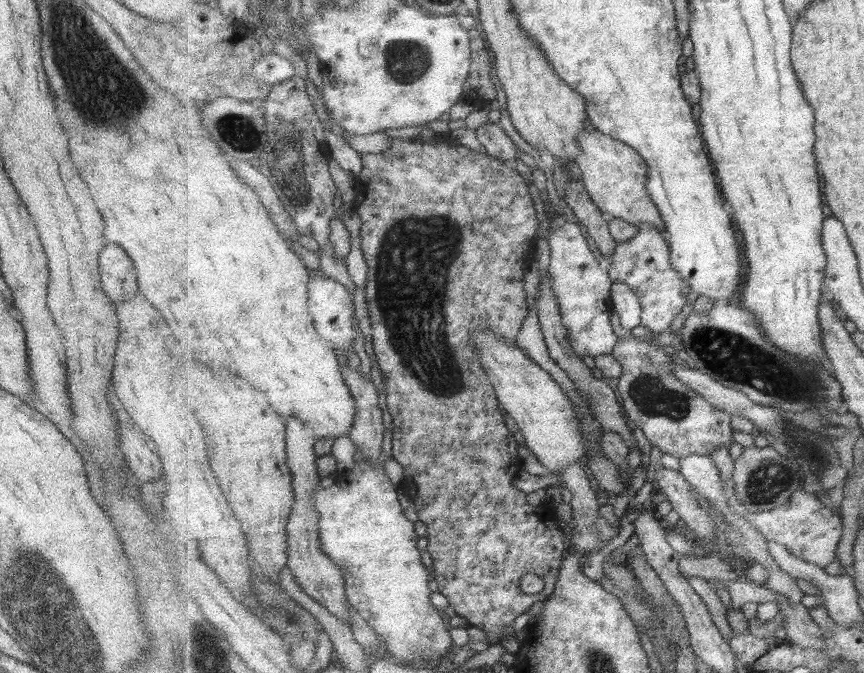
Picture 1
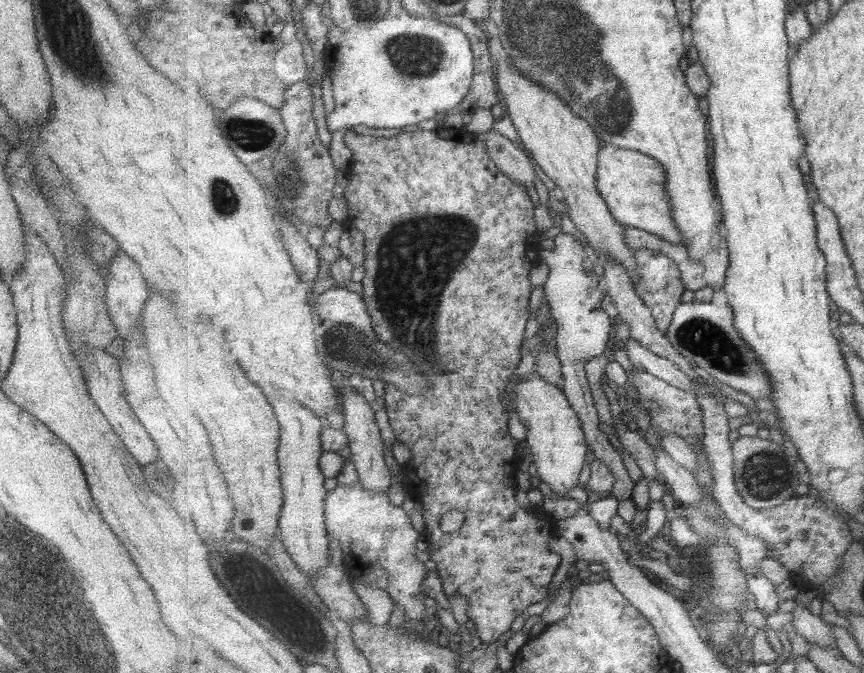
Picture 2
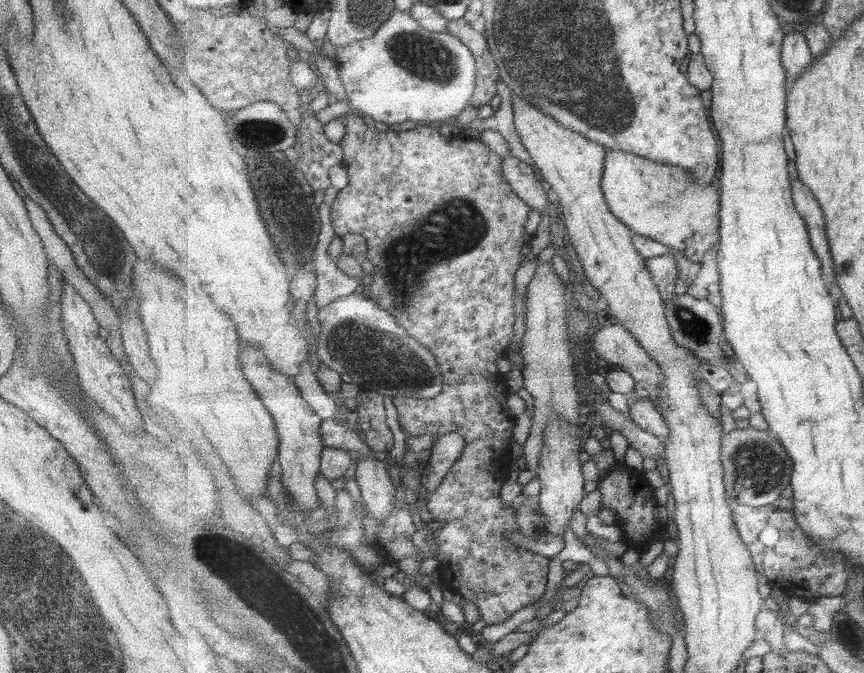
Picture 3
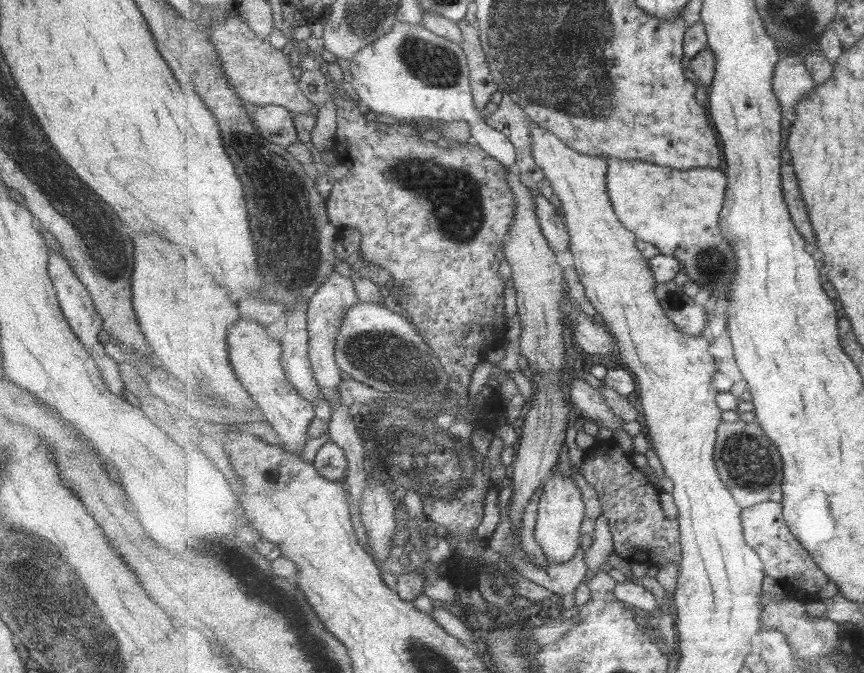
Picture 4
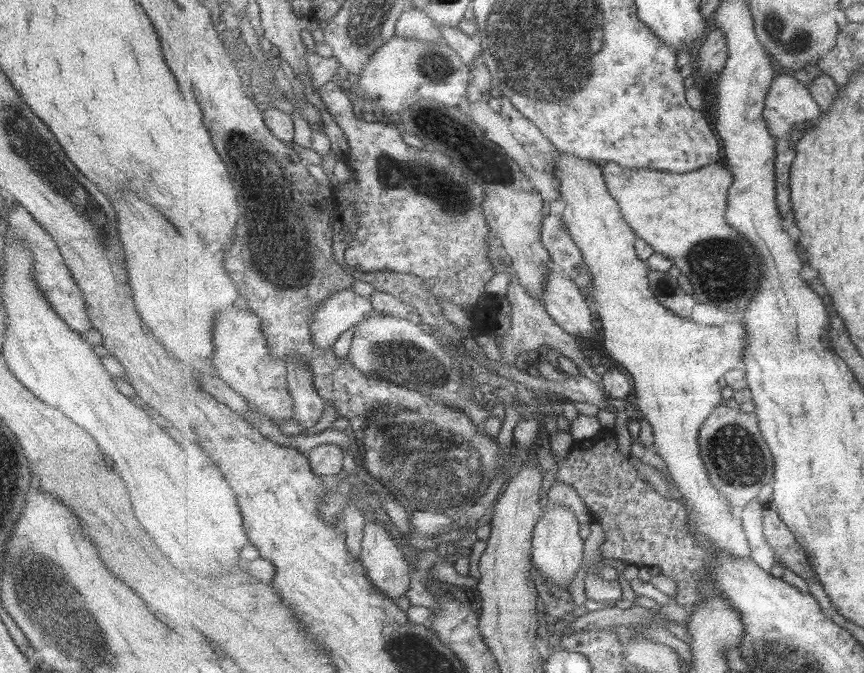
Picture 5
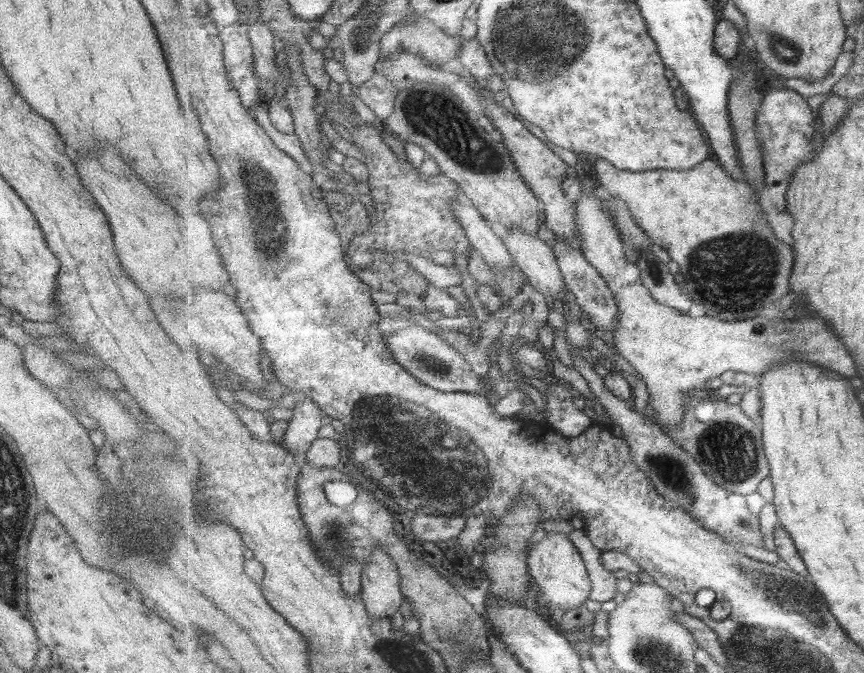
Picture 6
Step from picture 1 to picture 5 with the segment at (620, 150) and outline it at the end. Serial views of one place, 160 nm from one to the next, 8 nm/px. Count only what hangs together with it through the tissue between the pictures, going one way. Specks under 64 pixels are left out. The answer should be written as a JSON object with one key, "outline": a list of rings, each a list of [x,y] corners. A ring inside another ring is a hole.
{"outline":[[[615,162],[602,165],[602,169],[608,189],[622,208],[626,221],[637,232],[637,236],[646,240],[655,252],[670,258],[687,276],[698,304],[721,307],[729,310],[729,313],[747,313],[760,289],[764,264],[758,248],[726,219],[730,188],[734,184],[734,174],[728,166],[721,162],[713,163],[685,174],[645,168],[623,168]]]}

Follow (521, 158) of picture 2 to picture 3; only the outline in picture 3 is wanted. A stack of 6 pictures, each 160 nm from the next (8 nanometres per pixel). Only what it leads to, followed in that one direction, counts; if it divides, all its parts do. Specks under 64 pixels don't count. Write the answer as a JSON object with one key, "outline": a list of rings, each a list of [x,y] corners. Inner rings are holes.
{"outline":[[[513,154],[503,158],[503,160],[507,180],[530,208],[537,210],[539,213],[548,211],[555,215],[558,208],[547,201],[546,187],[541,185],[542,181],[539,181],[534,167]]]}

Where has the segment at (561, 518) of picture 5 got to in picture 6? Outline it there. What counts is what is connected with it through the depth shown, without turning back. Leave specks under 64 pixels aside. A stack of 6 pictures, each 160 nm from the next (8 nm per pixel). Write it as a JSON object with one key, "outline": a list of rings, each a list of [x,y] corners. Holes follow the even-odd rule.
{"outline":[[[547,533],[529,549],[528,567],[542,592],[544,604],[569,612],[577,611],[591,596],[591,578],[581,551],[563,533]]]}

